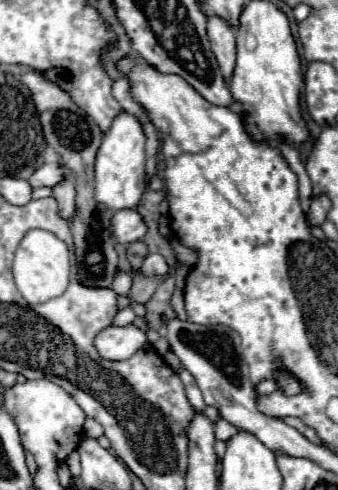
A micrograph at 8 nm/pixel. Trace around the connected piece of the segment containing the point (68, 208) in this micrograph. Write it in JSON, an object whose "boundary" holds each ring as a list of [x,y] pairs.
{"boundary":[[[71,177],[63,179],[59,185],[53,187],[53,197],[57,199],[59,205],[59,217],[71,221],[75,215],[75,185]]]}

